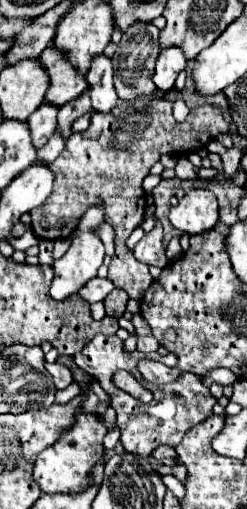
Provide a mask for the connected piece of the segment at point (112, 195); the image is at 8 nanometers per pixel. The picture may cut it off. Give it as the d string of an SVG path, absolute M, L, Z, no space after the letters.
M155 93L155 103L141 103L135 111L135 121L123 121L121 109L113 113L93 113L91 125L87 131L69 137L63 153L51 163L51 171L55 175L53 193L43 203L31 211L31 229L39 239L67 239L79 225L79 219L91 205L105 207L105 223L115 229L115 253L109 265L111 283L117 289L129 293L131 299L141 299L151 285L153 277L149 273L149 265L139 263L133 257L133 251L125 247L125 239L131 235L135 227L141 225L145 215L145 191L143 179L149 175L149 169L161 159L161 155L185 155L193 153L199 147L205 147L217 135L229 131L229 123L223 119L219 107L205 105L195 107L185 123L177 123L171 115L173 103L167 101L165 95Z

